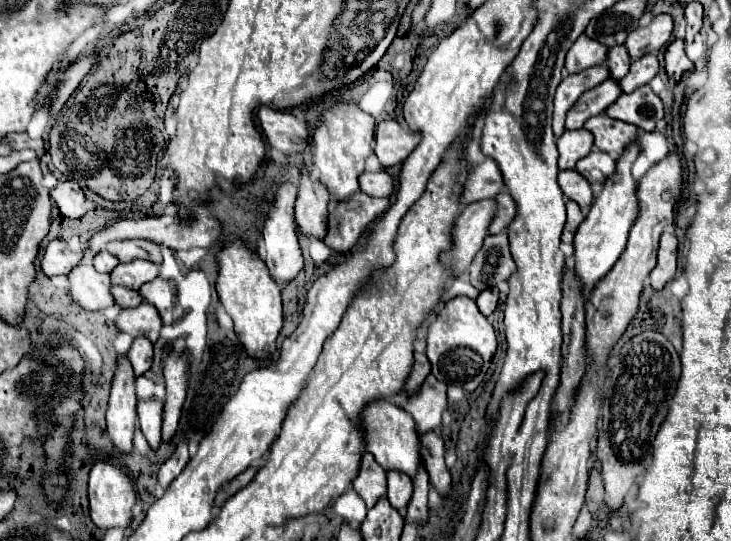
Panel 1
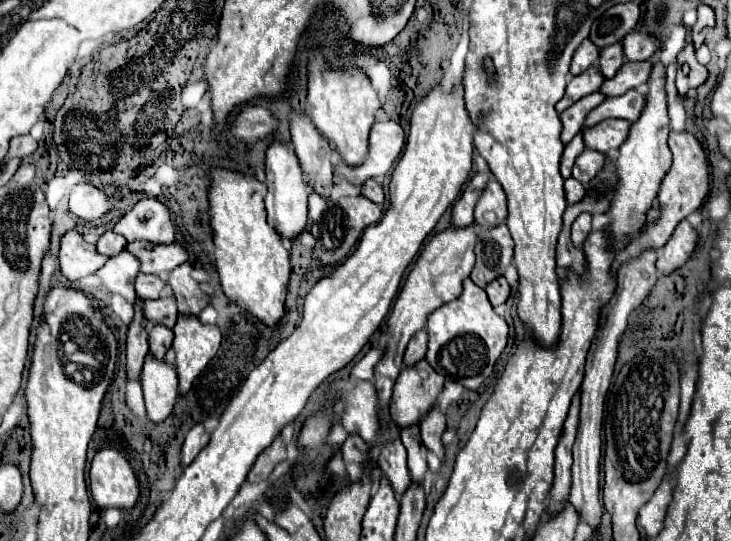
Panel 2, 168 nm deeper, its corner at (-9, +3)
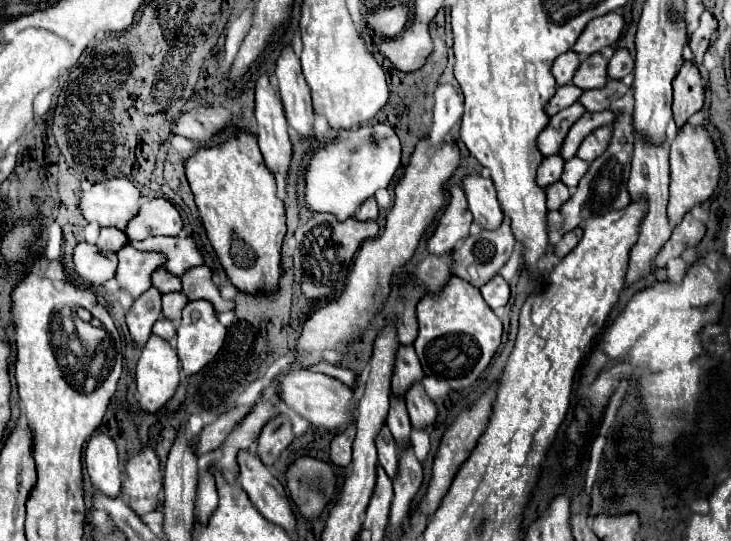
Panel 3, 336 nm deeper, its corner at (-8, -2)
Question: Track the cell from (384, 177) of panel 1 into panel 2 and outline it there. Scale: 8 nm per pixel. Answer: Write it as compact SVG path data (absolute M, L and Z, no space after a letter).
M370 179L364 187L362 187L362 195L378 205L384 203L384 191L382 191L382 185L378 185L374 179Z

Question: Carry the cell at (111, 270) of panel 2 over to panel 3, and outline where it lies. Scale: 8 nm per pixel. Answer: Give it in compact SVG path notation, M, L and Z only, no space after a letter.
M123 246L117 252L119 266L115 272L115 280L119 286L131 294L131 298L139 298L145 290L151 288L149 276L159 268L161 256L153 252L137 252L133 246Z

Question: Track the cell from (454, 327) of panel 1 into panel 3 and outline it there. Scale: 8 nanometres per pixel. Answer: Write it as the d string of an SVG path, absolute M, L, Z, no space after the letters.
M453 276L453 280L445 286L445 292L441 292L441 296L423 296L419 300L419 336L413 348L427 376L445 380L453 390L463 390L475 384L475 380L483 374L483 370L495 356L497 348L501 346L503 336L501 320L485 302L493 310L509 302L509 284L501 276L491 278L481 288L481 292L473 288L469 282Z

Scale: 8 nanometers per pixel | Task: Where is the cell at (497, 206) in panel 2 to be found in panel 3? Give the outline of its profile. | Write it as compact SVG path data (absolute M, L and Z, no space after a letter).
M467 176L463 180L463 190L467 194L467 202L469 202L469 210L473 214L473 220L483 230L499 228L503 222L503 212L497 204L497 194L495 194L491 178Z

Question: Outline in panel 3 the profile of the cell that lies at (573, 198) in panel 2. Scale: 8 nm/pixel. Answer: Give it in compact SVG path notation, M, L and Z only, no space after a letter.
M563 182L547 186L547 196L549 196L549 210L559 210L571 196L569 188Z

